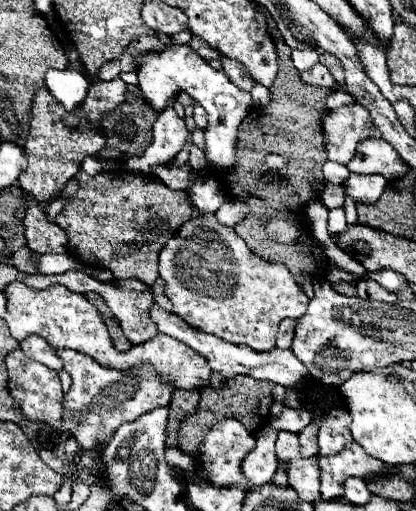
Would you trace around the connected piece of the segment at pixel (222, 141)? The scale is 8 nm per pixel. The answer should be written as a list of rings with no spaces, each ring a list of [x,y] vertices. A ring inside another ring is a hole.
[[[167,44],[161,52],[141,54],[137,60],[137,76],[139,76],[139,88],[147,100],[147,104],[161,112],[169,98],[175,92],[187,92],[197,104],[201,104],[207,112],[209,126],[205,130],[209,156],[207,160],[215,168],[233,168],[235,164],[235,140],[237,140],[237,128],[243,122],[243,118],[249,112],[251,106],[251,94],[239,90],[223,70],[215,70],[209,66],[197,52],[189,48],[189,44]]]

